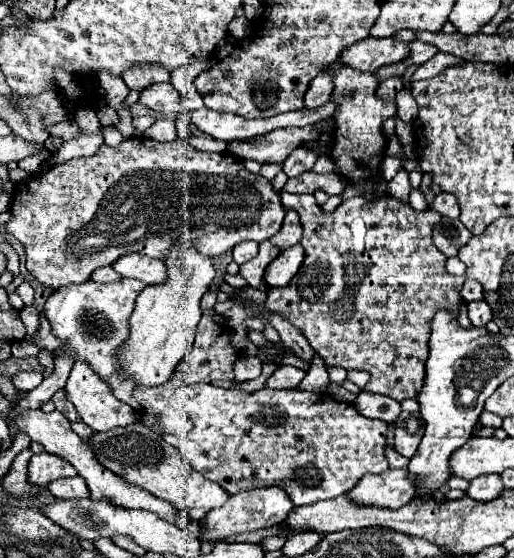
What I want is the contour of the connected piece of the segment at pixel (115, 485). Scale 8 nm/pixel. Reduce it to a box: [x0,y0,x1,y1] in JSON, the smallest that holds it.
[17,410,185,524]

